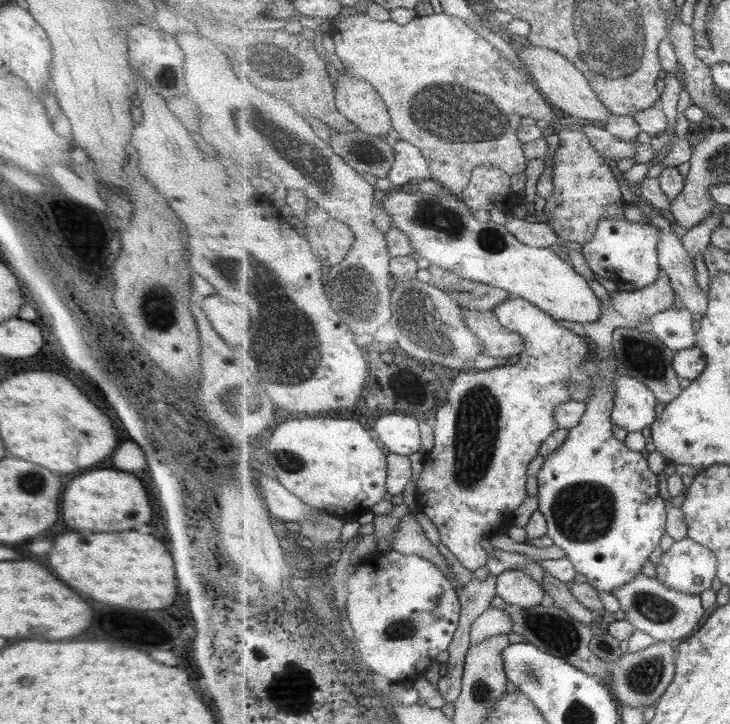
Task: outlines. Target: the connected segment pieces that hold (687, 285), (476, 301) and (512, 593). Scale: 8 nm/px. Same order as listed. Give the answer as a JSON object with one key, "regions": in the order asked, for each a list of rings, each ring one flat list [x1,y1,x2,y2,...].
{"regions":[[[659,228,659,264,669,274,674,292,698,317,706,314,710,293,697,286,695,261,675,232]],[[430,265,428,269,433,275,431,284,452,296,463,308,493,311,513,296,503,288,465,279,439,265]],[[521,570,505,571,497,577,497,594,509,605,521,608,533,608,543,602,546,590,533,580,527,572]]]}

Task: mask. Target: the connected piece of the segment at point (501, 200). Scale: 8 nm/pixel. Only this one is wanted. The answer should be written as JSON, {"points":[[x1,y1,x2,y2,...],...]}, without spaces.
{"points":[[481,164,474,169,469,187,459,197,471,210,491,212,498,208,508,218,523,197,511,188,511,176,493,164]]}

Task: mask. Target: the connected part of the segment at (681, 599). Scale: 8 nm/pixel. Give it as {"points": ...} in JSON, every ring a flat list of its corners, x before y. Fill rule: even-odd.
{"points":[[642,573,633,582,615,588,613,594,621,601,621,610,625,613,625,618,635,625,636,630,651,634,657,641,670,642,692,636,705,616,701,596,677,591,667,587,659,579,647,577]]}

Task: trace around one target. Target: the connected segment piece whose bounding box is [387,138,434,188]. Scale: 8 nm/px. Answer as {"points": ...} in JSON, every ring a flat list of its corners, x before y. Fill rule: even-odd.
{"points":[[401,138,394,141,393,145,396,162,387,178,392,188,405,188,411,178,423,178,423,180,434,178,421,149]]}

